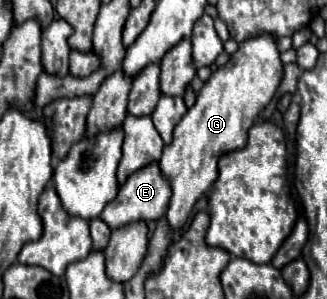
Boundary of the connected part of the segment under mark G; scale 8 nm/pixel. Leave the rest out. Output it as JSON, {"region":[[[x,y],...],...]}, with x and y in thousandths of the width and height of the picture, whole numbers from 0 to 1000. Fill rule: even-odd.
{"region":[[[817,107],[731,140],[731,161],[725,161],[719,181],[706,181],[700,207],[688,221],[670,221],[657,241],[645,241],[639,268],[609,301],[596,348],[572,368],[572,381],[535,421],[529,475],[498,495],[498,522],[486,535],[492,575],[517,595],[523,635],[529,635],[517,702],[511,702],[517,749],[529,749],[529,763],[554,763],[566,749],[578,709],[590,699],[590,682],[664,602],[664,535],[670,535],[670,522],[694,515],[694,508],[713,508],[713,502],[737,502],[755,482],[755,435],[774,421],[792,375],[835,328],[847,288],[859,281],[859,261],[865,261],[865,207],[859,207],[859,187],[853,187],[847,127],[835,114],[817,114]]]}

